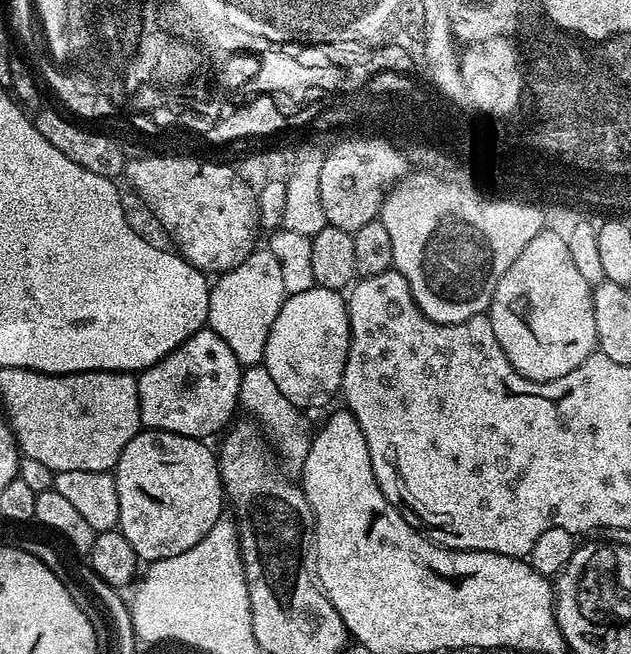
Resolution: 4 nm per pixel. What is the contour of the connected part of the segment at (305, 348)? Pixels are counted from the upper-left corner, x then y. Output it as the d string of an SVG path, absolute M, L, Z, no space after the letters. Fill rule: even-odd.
M314 286L310 290L293 292L285 299L268 331L262 367L268 371L270 378L274 378L274 386L278 386L282 394L286 394L286 398L294 407L301 410L320 408L331 402L332 395L340 392L340 379L351 345L352 335L348 325L348 305L345 297L337 289Z

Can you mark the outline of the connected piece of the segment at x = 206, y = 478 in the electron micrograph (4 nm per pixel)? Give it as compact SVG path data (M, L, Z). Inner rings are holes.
M141 430L130 438L130 442L122 450L114 469L116 489L118 490L118 514L120 515L118 530L124 535L126 542L130 542L130 546L134 546L136 555L141 561L165 560L166 558L174 558L178 554L186 554L186 550L190 550L190 546L198 546L198 542L202 542L202 538L206 538L206 534L214 526L214 522L222 519L223 512L220 511L226 508L226 497L224 495L224 483L220 477L220 462L217 453L213 449L211 452L204 444L207 443L203 439L194 436L179 436L173 432Z

